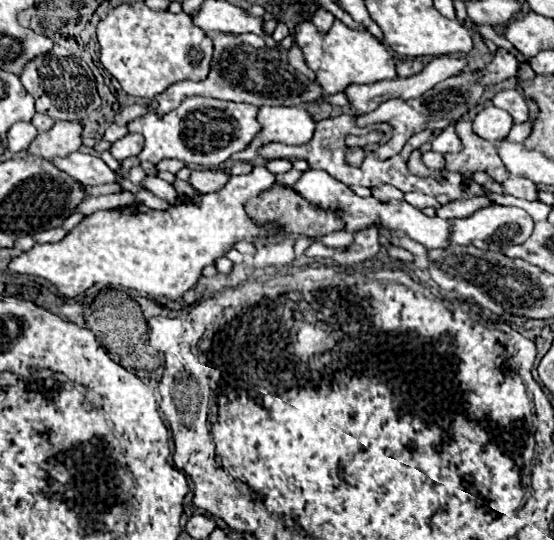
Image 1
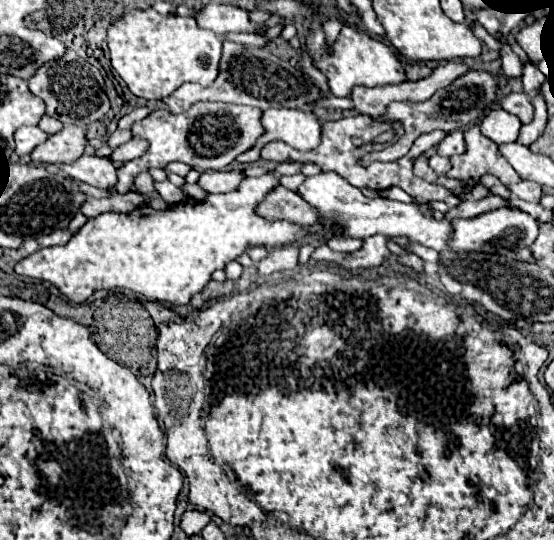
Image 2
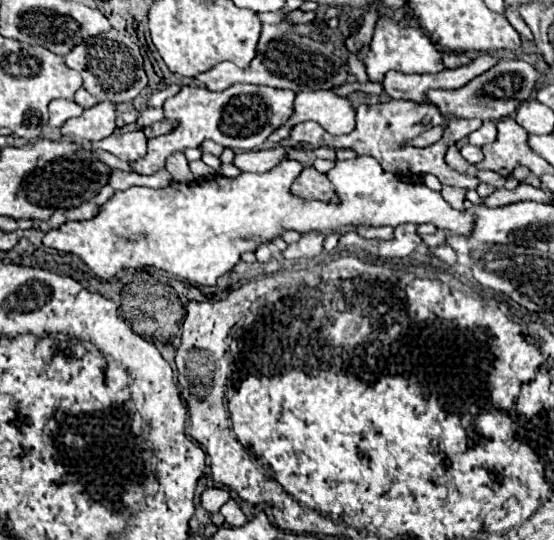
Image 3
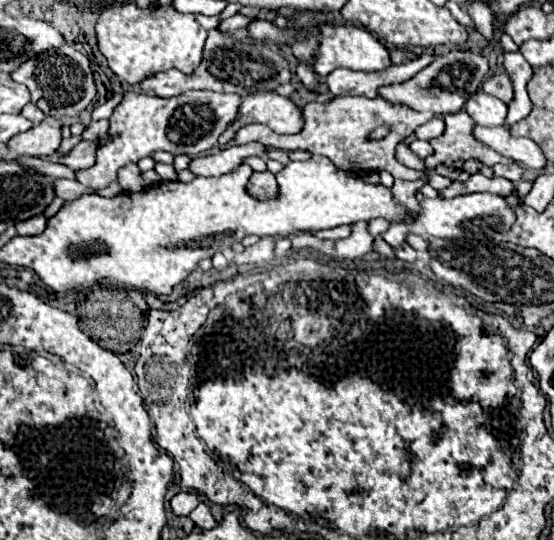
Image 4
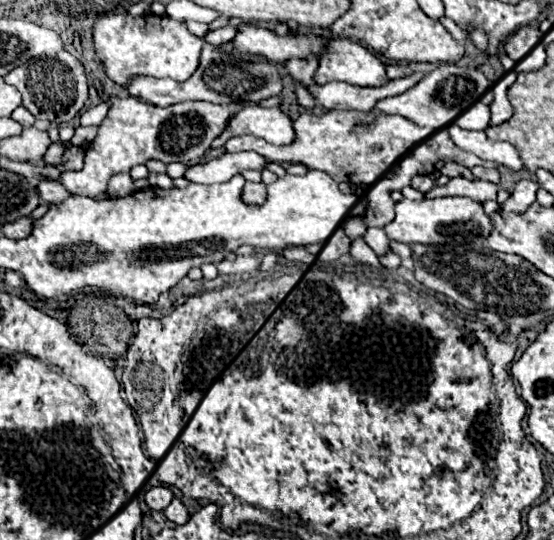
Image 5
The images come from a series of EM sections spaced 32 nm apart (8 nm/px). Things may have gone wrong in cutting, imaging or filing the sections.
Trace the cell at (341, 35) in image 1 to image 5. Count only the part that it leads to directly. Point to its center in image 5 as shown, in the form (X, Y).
(348, 60)

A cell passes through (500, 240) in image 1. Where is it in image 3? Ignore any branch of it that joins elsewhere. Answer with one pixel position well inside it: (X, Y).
(526, 223)

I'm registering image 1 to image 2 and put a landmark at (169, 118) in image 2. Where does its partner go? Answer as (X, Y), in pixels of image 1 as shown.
(162, 115)

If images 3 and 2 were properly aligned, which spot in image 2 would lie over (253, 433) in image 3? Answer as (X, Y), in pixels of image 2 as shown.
(231, 452)

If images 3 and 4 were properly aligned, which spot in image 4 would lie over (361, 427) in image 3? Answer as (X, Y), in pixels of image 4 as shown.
(325, 427)

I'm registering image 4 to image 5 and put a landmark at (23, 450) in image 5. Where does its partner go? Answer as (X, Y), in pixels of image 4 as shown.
(36, 444)

